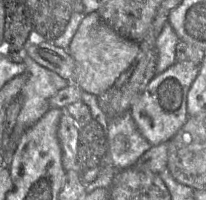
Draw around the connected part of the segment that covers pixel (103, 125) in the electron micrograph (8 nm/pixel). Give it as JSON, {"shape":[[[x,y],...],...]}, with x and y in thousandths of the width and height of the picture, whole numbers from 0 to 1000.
{"shape":[[[403,455],[398,505],[432,530],[442,605],[383,650],[379,815],[388,855],[485,825],[529,750],[524,615],[534,590],[476,525],[476,480]]]}

